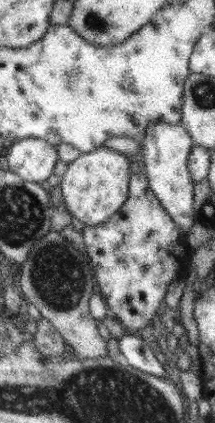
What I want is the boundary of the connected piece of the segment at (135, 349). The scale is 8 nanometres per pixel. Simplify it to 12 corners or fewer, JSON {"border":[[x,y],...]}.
{"border":[[125,333],[119,350],[132,367],[162,378],[146,334]]}

